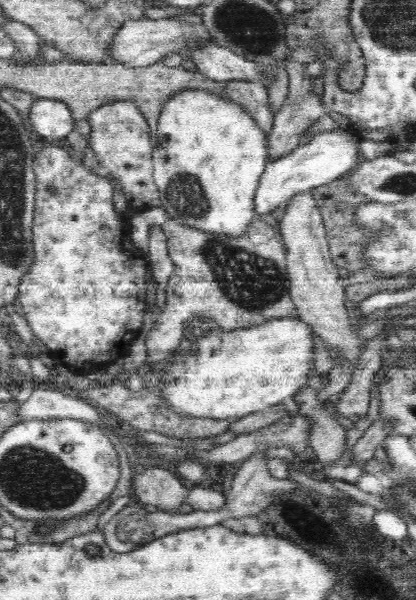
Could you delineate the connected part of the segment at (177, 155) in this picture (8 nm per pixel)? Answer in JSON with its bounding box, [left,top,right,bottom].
[153,89,266,238]

